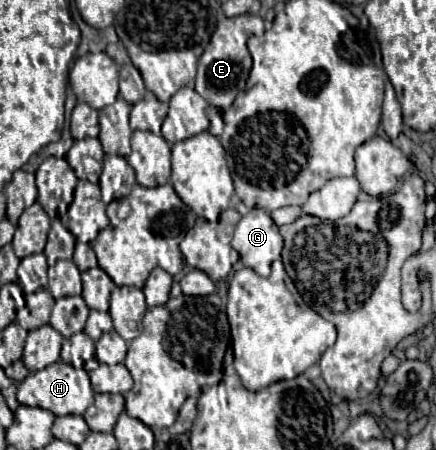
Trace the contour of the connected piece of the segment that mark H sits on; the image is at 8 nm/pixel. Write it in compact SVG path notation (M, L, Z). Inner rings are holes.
M56 361L42 371L30 373L18 385L18 395L16 395L22 405L42 407L52 411L54 415L72 415L72 413L82 415L90 407L90 403L94 402L94 396L87 371L84 368L76 369L64 361Z

